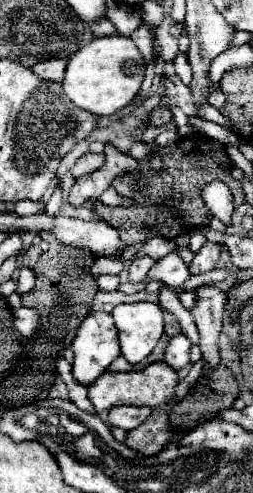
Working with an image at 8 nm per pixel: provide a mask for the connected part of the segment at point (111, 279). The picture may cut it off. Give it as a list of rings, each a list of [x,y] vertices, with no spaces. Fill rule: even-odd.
[[[103,275],[97,279],[99,291],[115,291],[119,287],[119,277],[117,275]]]

